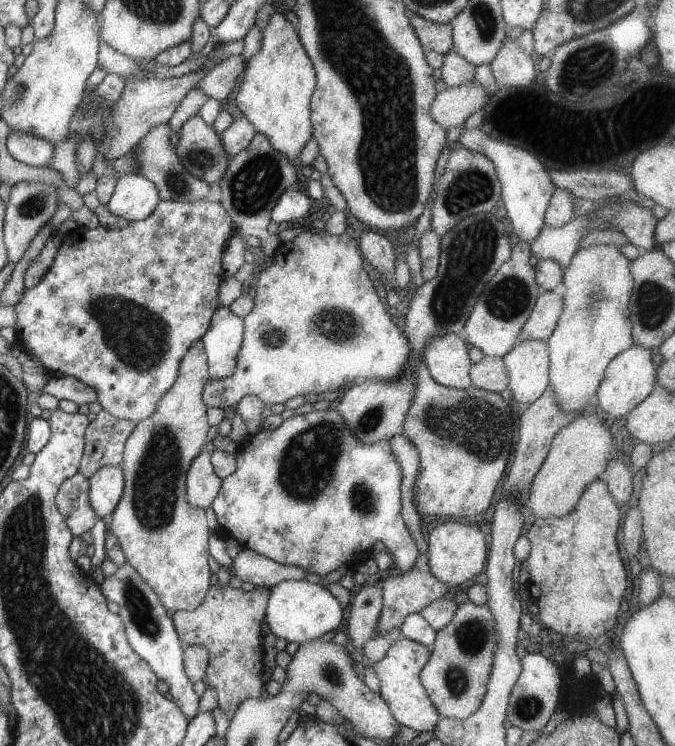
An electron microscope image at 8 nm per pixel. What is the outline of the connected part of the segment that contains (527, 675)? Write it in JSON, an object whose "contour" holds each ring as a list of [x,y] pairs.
{"contour":[[[538,651],[528,653],[520,660],[521,672],[513,684],[507,705],[506,719],[519,730],[540,730],[547,724],[551,714],[558,708],[559,688],[563,686],[563,676],[554,662],[540,655]]]}

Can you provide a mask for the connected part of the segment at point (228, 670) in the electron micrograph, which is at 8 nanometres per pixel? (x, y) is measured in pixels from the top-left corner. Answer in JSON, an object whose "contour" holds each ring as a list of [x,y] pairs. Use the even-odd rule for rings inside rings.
{"contour":[[[213,581],[203,596],[201,604],[198,604],[194,611],[177,611],[171,614],[175,630],[183,646],[199,645],[207,649],[208,665],[202,681],[205,683],[205,688],[208,686],[215,690],[218,707],[228,716],[229,720],[240,702],[251,697],[258,699],[264,687],[259,680],[265,671],[262,662],[264,650],[262,649],[263,636],[260,624],[265,616],[268,595],[269,589],[266,587],[256,587],[254,590],[246,592],[241,589],[232,589],[228,584],[221,587]]]}

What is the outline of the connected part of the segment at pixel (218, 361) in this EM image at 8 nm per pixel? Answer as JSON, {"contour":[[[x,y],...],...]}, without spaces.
{"contour":[[[218,306],[213,311],[209,328],[200,338],[209,378],[222,379],[233,372],[243,329],[243,319],[235,316],[227,307]]]}

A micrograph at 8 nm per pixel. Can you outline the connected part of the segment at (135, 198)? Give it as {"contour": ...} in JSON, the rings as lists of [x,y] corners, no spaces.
{"contour":[[[131,173],[116,179],[106,207],[116,217],[140,221],[153,212],[159,201],[155,185],[143,175]]]}

